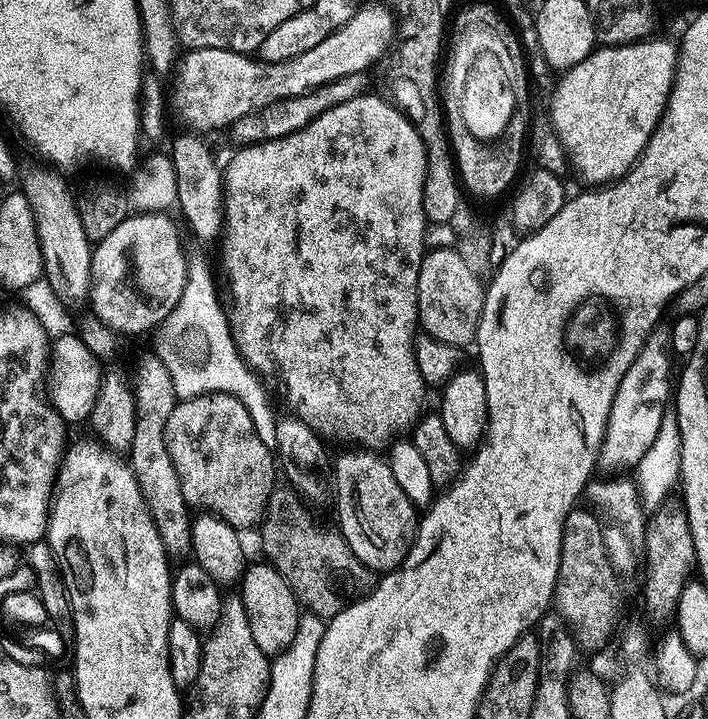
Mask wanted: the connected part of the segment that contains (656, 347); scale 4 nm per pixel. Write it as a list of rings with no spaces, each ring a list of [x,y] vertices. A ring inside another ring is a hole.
[[[660,326],[648,335],[648,341],[642,346],[638,358],[626,370],[622,382],[616,391],[614,406],[610,410],[608,419],[608,429],[604,432],[604,445],[600,447],[599,463],[608,468],[626,468],[630,464],[637,465],[639,460],[644,457],[646,450],[654,446],[654,438],[658,438],[658,430],[662,426],[666,415],[666,409],[674,396],[674,368],[672,372],[672,360],[674,353],[672,351],[672,334],[667,327]]]

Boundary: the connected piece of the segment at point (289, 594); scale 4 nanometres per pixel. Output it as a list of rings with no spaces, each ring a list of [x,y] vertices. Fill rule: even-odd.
[[[267,562],[249,563],[245,567],[239,581],[238,595],[244,603],[246,618],[250,622],[250,634],[254,634],[254,642],[258,642],[258,650],[262,650],[269,658],[279,655],[292,642],[298,630],[302,615],[296,595],[290,590],[286,578],[278,574],[278,570]]]

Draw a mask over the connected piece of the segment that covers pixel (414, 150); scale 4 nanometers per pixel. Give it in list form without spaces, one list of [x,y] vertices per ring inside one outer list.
[[[365,94],[358,98],[350,98],[350,102],[342,102],[342,106],[334,106],[330,110],[326,110],[322,114],[318,114],[318,118],[314,118],[314,122],[310,122],[306,126],[302,126],[302,130],[294,130],[294,134],[286,134],[282,138],[274,138],[273,140],[263,140],[261,144],[250,144],[241,147],[240,152],[236,152],[229,162],[228,168],[223,169],[224,173],[224,218],[226,221],[226,237],[224,243],[224,260],[228,268],[228,280],[232,283],[232,296],[236,299],[236,312],[240,316],[233,315],[230,323],[234,329],[236,337],[236,347],[240,349],[241,356],[244,361],[252,367],[257,373],[273,372],[278,379],[284,383],[284,396],[293,404],[295,415],[305,420],[311,428],[317,430],[325,430],[324,428],[337,428],[340,432],[345,432],[352,440],[358,440],[365,449],[379,449],[379,444],[387,445],[403,428],[411,429],[416,421],[422,415],[420,407],[424,404],[424,391],[426,385],[422,374],[418,370],[418,362],[416,361],[416,337],[418,335],[418,321],[420,319],[420,311],[418,310],[418,270],[422,266],[422,258],[426,251],[424,242],[424,230],[426,221],[424,218],[424,207],[422,206],[422,186],[426,182],[426,150],[422,138],[418,134],[418,130],[413,126],[411,120],[396,107],[395,103],[383,100],[380,96],[372,96],[373,94]]]

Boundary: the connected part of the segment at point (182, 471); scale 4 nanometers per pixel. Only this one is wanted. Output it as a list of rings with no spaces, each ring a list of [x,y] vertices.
[[[211,392],[177,402],[170,414],[170,422],[166,422],[166,442],[188,505],[198,504],[202,507],[200,509],[221,516],[230,527],[237,530],[245,530],[251,524],[252,527],[259,525],[272,489],[278,484],[276,464],[272,461],[273,449],[268,448],[262,438],[258,438],[250,410],[246,410],[238,398],[222,392]]]

